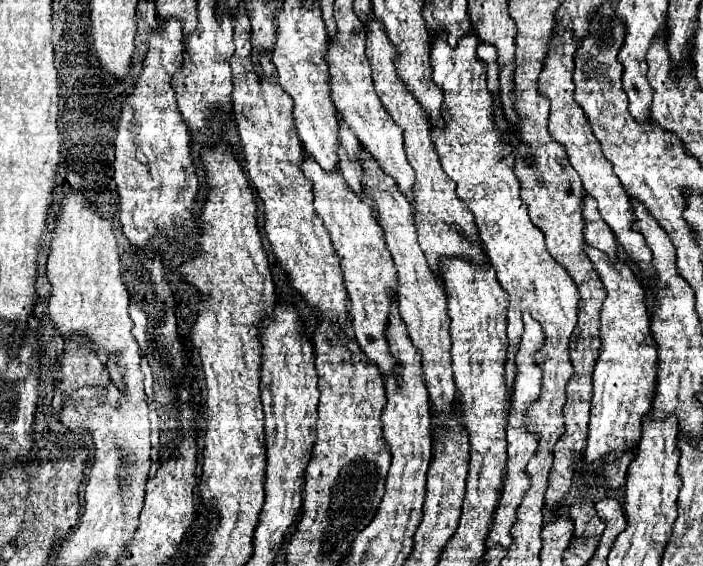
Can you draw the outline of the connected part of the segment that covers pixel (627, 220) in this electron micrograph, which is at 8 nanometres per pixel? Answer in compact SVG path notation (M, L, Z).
M570 30L562 32L562 34L554 32L552 38L550 38L550 42L548 42L548 52L546 52L544 68L542 68L540 78L538 78L538 92L544 98L550 100L550 124L548 124L548 130L552 134L552 138L566 148L568 162L580 174L584 190L590 196L596 198L600 216L606 220L606 224L612 228L612 232L616 234L616 238L620 240L620 244L624 246L624 250L628 252L628 256L640 268L640 274L642 274L642 280L644 280L644 288L648 292L646 304L648 304L648 308L652 308L656 294L650 288L650 282L646 280L646 278L654 276L654 270L652 270L652 252L646 246L644 236L640 232L632 230L632 222L634 222L634 214L632 212L634 212L634 208L632 208L630 196L626 194L626 190L622 188L618 176L614 174L612 164L604 158L598 140L592 136L592 128L586 124L584 112L578 108L578 104L574 100L572 72L574 72L574 52L576 52L576 48L578 48L578 42L574 40L574 34Z

